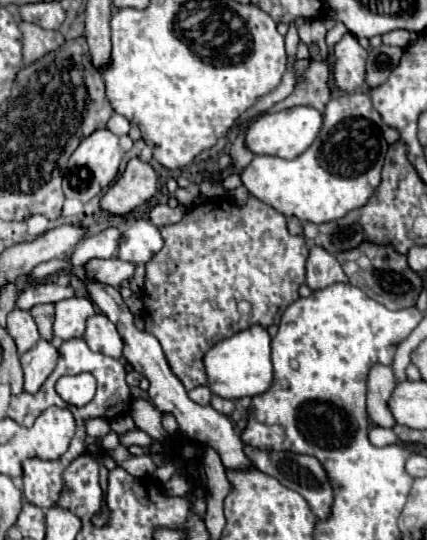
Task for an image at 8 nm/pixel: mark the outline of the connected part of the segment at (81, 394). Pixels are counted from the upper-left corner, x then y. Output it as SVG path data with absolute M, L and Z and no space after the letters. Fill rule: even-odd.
M77 374L77 376L63 376L57 382L57 394L73 406L85 406L87 402L93 400L95 394L95 384L91 374Z

